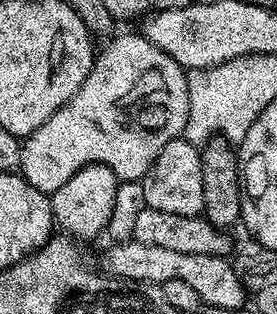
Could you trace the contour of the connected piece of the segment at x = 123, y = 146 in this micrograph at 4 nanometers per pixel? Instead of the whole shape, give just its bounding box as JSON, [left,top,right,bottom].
[18,33,189,196]

